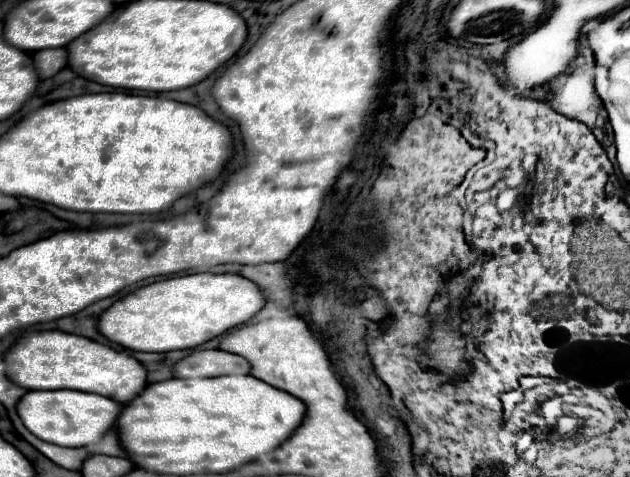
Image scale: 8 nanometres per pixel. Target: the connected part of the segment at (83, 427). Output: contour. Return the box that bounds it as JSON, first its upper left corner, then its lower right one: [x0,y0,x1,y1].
[17,390,121,448]

